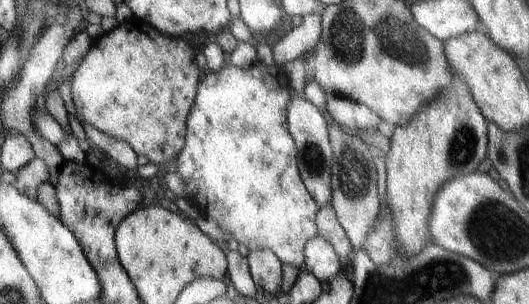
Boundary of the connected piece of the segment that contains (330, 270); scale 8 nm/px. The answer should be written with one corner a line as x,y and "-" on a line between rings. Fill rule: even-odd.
319,236
306,245
305,268
320,281
329,283
341,274
341,261
331,243

